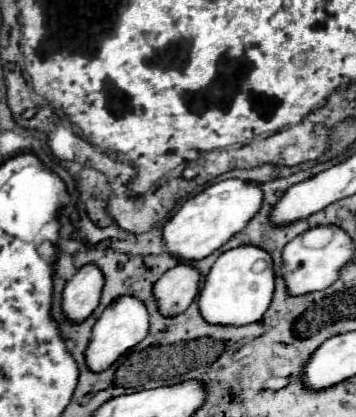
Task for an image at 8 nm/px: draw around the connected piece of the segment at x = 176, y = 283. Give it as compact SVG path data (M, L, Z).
M178 263L168 269L154 285L154 297L162 315L178 315L188 309L200 291L200 271L194 265Z

